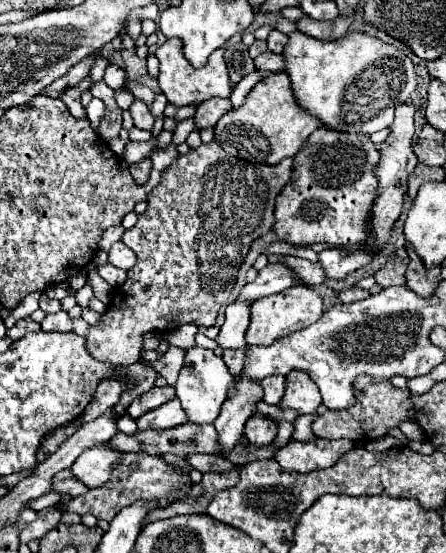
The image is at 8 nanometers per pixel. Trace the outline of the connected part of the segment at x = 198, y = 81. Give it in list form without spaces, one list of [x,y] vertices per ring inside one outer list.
[[[168,39],[164,45],[160,45],[156,49],[156,57],[160,61],[160,75],[158,75],[158,85],[162,89],[162,93],[166,95],[168,103],[176,105],[176,107],[184,107],[184,105],[200,105],[212,97],[230,97],[230,79],[228,79],[228,69],[226,69],[226,63],[222,59],[222,53],[224,53],[224,47],[222,49],[216,49],[212,55],[210,55],[210,61],[200,67],[200,69],[194,69],[188,59],[184,59],[184,53],[182,53],[182,47],[180,47],[180,39]]]

